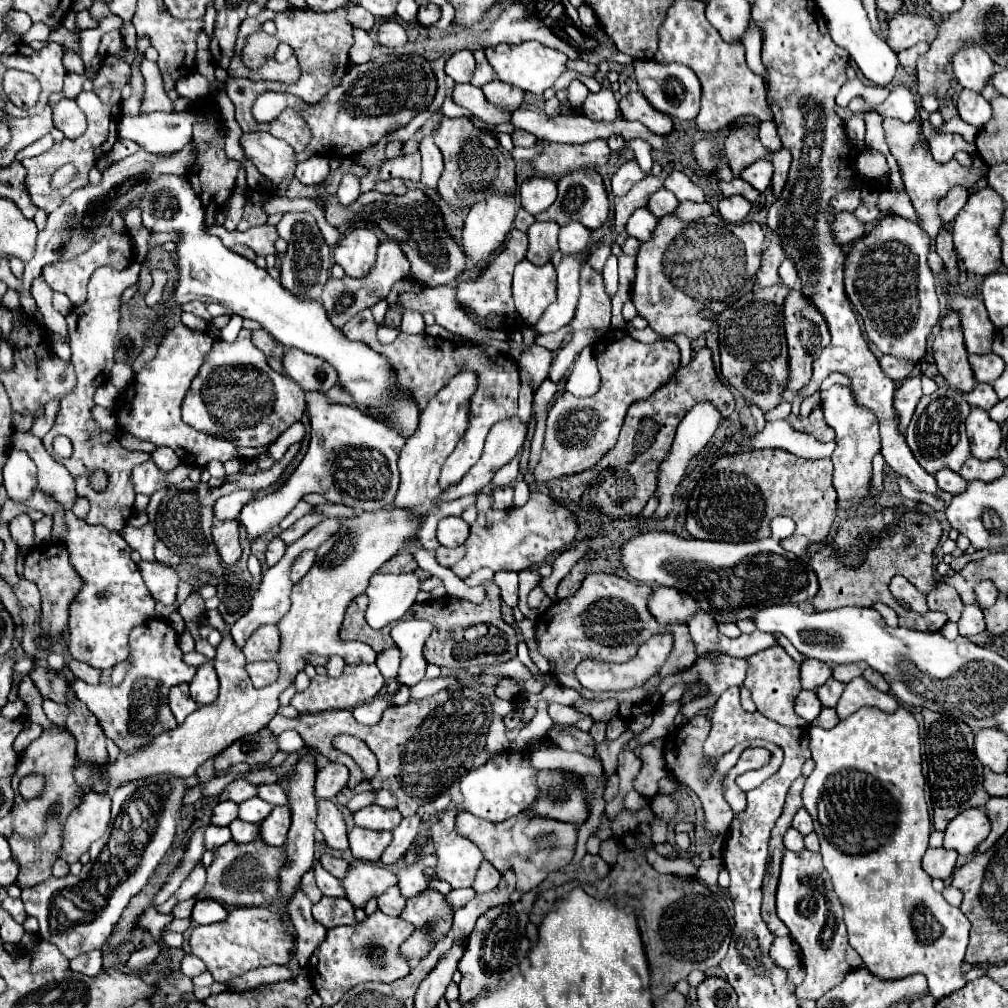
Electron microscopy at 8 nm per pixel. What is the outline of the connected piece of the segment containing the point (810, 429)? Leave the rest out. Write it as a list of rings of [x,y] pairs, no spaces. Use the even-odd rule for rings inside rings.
[[[819,407],[809,417],[795,417],[795,429],[809,433],[809,435],[815,435],[823,443],[835,439],[835,431],[825,423],[823,411]]]

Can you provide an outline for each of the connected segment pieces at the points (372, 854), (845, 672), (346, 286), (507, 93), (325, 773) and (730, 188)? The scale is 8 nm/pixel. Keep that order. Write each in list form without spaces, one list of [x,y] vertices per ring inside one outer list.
[[[355,827],[349,833],[349,849],[351,855],[359,861],[371,861],[377,863],[381,859],[381,853],[391,843],[389,831],[371,831],[363,827]]]
[[[849,663],[849,665],[835,665],[833,667],[833,677],[841,683],[849,683],[855,677],[861,677],[863,671],[867,669],[867,663]]]
[[[385,241],[379,245],[379,253],[377,253],[377,263],[371,269],[371,273],[363,279],[351,279],[351,277],[343,277],[343,279],[329,279],[323,287],[323,295],[321,295],[321,305],[327,309],[329,321],[333,321],[333,325],[337,329],[341,329],[355,313],[373,307],[377,301],[385,299],[387,293],[391,291],[391,287],[399,281],[405,279],[409,273],[411,265],[407,261],[407,257],[403,255],[403,249],[397,241]]]
[[[493,79],[491,83],[487,83],[483,87],[483,93],[491,105],[495,105],[507,113],[513,113],[523,103],[523,95],[525,95],[519,87],[505,85],[499,79]]]
[[[327,763],[315,775],[315,797],[317,799],[335,799],[335,795],[347,787],[349,771],[339,763]]]
[[[735,177],[735,179],[729,181],[729,183],[721,181],[721,191],[723,191],[725,197],[741,195],[741,197],[745,197],[745,199],[751,201],[751,203],[759,197],[759,191],[757,191],[757,189],[751,189],[751,185],[747,185],[747,181],[743,181],[741,177]]]

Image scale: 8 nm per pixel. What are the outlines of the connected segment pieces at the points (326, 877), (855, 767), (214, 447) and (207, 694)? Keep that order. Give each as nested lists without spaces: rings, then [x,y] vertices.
[[[315,863],[313,869],[315,869],[317,885],[319,885],[319,889],[323,891],[323,895],[329,893],[329,897],[345,897],[343,885],[341,885],[341,881],[339,881],[337,877],[331,877],[331,873],[327,873],[319,863]]]
[[[863,707],[857,713],[853,713],[851,717],[839,721],[839,725],[835,725],[831,731],[825,731],[821,727],[809,727],[809,749],[811,749],[811,757],[815,761],[815,769],[813,773],[807,777],[805,789],[803,789],[803,807],[807,809],[807,813],[811,815],[813,823],[815,823],[815,833],[821,839],[821,855],[823,855],[823,865],[831,875],[831,881],[835,885],[835,891],[841,899],[841,905],[845,909],[845,925],[849,931],[849,943],[851,947],[859,953],[859,957],[863,959],[865,967],[879,979],[883,981],[895,981],[895,979],[903,979],[915,973],[923,973],[927,977],[928,989],[931,996],[936,1001],[955,993],[957,989],[963,989],[963,985],[967,983],[961,965],[963,965],[963,957],[965,957],[965,947],[967,947],[967,939],[969,939],[969,921],[967,917],[961,913],[959,907],[949,905],[941,893],[937,893],[931,887],[931,877],[921,869],[921,857],[927,849],[927,841],[929,841],[929,831],[931,831],[931,819],[929,819],[929,807],[925,796],[925,787],[927,780],[921,773],[921,751],[919,751],[919,725],[915,721],[915,717],[899,707],[895,713],[885,713],[879,711],[877,707]]]
[[[177,323],[171,329],[171,333],[161,341],[157,355],[135,375],[133,383],[127,389],[123,389],[117,401],[117,421],[123,427],[123,431],[137,439],[151,441],[157,447],[171,447],[183,463],[187,459],[193,465],[197,463],[199,467],[205,467],[211,459],[217,459],[221,463],[233,459],[235,445],[195,431],[181,419],[181,401],[189,391],[191,379],[199,373],[199,367],[203,365],[211,345],[213,339],[205,331],[191,331],[183,327],[183,323]]]
[[[209,663],[199,665],[197,673],[191,681],[191,697],[199,705],[209,705],[217,699],[217,695],[219,695],[219,679],[217,679],[213,665],[209,665]]]

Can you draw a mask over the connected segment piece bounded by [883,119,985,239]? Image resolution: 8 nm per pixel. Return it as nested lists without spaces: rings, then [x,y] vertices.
[[[885,119],[883,121],[883,129],[885,129],[885,139],[887,145],[891,149],[891,155],[897,159],[899,169],[901,169],[901,177],[905,183],[905,191],[911,197],[911,203],[915,207],[917,213],[917,225],[923,227],[923,231],[935,239],[939,229],[941,229],[941,219],[937,213],[937,203],[953,189],[953,187],[963,187],[963,189],[971,189],[979,179],[983,179],[983,171],[975,171],[975,169],[965,169],[963,165],[959,165],[955,159],[951,159],[949,163],[941,165],[937,163],[929,149],[921,143],[921,125],[917,121],[911,123],[903,123],[899,119]]]

